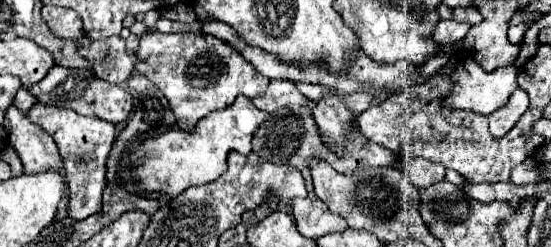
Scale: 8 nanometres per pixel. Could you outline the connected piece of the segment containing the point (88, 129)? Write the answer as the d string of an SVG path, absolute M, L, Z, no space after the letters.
M35 105L27 115L31 121L41 125L59 147L69 181L69 217L83 219L95 215L99 211L101 193L105 189L105 163L115 141L115 125L109 121L83 117L73 109L59 109L53 105Z

